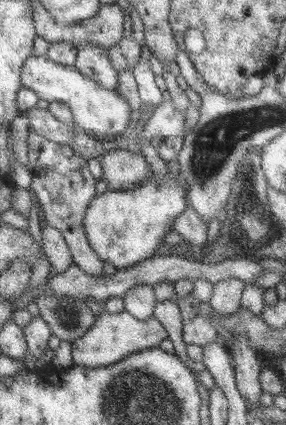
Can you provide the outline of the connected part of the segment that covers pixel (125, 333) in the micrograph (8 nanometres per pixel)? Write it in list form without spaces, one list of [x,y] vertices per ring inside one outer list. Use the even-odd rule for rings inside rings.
[[[127,311],[119,314],[104,312],[96,317],[95,324],[91,328],[72,342],[71,357],[75,366],[106,367],[121,362],[123,358],[137,354],[138,351],[159,348],[161,341],[167,338],[167,331],[155,317],[142,321]]]

